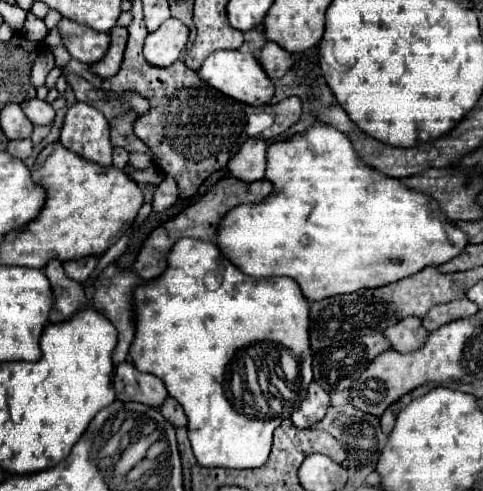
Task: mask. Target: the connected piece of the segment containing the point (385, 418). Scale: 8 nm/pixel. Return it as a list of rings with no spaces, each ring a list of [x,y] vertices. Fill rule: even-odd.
[[[388,408],[388,410],[380,416],[380,426],[382,426],[382,432],[390,434],[390,430],[394,428],[394,420],[396,420],[396,408]]]

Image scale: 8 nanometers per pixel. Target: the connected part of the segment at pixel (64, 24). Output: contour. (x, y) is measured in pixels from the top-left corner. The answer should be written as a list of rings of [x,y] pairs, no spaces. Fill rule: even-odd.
[[[62,18],[58,22],[58,28],[62,32],[62,42],[70,56],[84,64],[100,62],[110,48],[110,36],[106,32],[96,32],[68,18]]]

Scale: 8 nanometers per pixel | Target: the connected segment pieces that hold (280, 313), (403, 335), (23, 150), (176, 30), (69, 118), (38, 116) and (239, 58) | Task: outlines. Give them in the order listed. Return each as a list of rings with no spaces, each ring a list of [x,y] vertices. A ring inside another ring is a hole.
[[[180,238],[168,256],[168,268],[166,272],[146,284],[140,284],[136,290],[136,336],[130,346],[130,362],[140,372],[150,372],[158,376],[166,386],[168,394],[176,398],[184,414],[188,418],[188,438],[194,450],[194,456],[200,466],[206,468],[258,468],[268,460],[270,446],[272,446],[272,434],[276,426],[290,416],[294,408],[306,398],[306,388],[288,390],[284,378],[270,378],[270,384],[276,384],[280,388],[280,406],[282,408],[264,408],[256,406],[256,396],[250,392],[244,376],[242,366],[250,358],[262,358],[262,346],[264,342],[270,342],[274,346],[288,348],[302,366],[302,374],[306,380],[304,366],[310,366],[308,360],[310,350],[310,306],[308,300],[302,296],[302,290],[292,278],[268,278],[258,280],[246,276],[238,266],[234,266],[220,246],[216,242],[204,242],[196,238]],[[216,272],[220,274],[222,282],[218,287],[208,287],[208,274]]]
[[[412,316],[412,318],[400,320],[396,326],[386,328],[384,336],[392,344],[392,350],[412,352],[424,344],[428,332],[422,328],[422,322]]]
[[[10,140],[8,152],[20,160],[26,160],[32,154],[32,142],[30,140]]]
[[[168,18],[158,30],[150,32],[144,42],[144,58],[154,66],[170,66],[180,58],[188,42],[188,26],[178,18]]]
[[[76,102],[68,108],[60,142],[78,152],[82,158],[98,162],[102,166],[112,164],[112,142],[110,142],[110,126],[102,112],[92,108],[90,104]]]
[[[38,98],[22,102],[22,110],[28,116],[28,120],[36,126],[38,124],[40,126],[50,126],[54,122],[54,108],[48,102],[42,102]]]
[[[218,50],[212,52],[200,66],[198,76],[210,84],[212,88],[220,90],[222,94],[252,104],[252,106],[260,106],[260,104],[268,104],[272,94],[274,94],[274,86],[270,82],[270,78],[266,76],[266,72],[262,70],[262,66],[258,64],[258,60],[252,54],[240,52],[240,50]]]

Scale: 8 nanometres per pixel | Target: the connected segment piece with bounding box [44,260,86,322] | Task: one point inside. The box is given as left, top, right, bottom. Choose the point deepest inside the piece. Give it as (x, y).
(69, 297)

